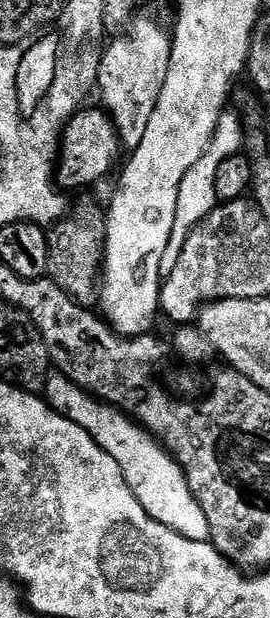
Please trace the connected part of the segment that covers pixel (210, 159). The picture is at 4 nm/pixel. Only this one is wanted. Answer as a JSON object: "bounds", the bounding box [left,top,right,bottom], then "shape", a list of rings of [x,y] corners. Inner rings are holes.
{"bounds":[161,117,246,277],"shape":[[[228,117],[221,118],[220,126],[214,129],[214,137],[206,153],[198,161],[198,165],[194,165],[194,169],[190,169],[190,173],[182,177],[182,185],[178,189],[178,213],[174,213],[174,233],[170,233],[170,245],[166,245],[162,252],[161,276],[167,277],[174,273],[174,265],[178,265],[178,257],[182,257],[182,245],[186,245],[186,237],[190,237],[192,230],[218,206],[214,191],[215,170],[220,162],[237,154],[246,143],[245,128],[239,122],[236,123],[231,123]]]}

